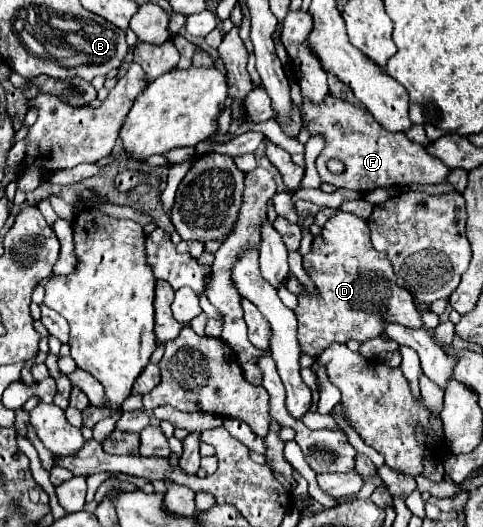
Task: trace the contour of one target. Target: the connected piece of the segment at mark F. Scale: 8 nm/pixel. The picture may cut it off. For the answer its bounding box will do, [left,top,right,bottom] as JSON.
[303,97,451,193]

